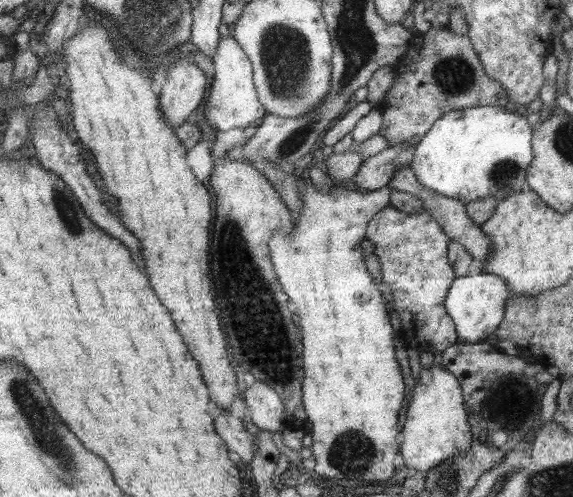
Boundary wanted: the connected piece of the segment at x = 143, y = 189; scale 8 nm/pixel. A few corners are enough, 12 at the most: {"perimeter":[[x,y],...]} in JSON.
{"perimeter":[[83,21],[61,49],[74,138],[140,240],[212,402],[210,196],[150,77]]}

